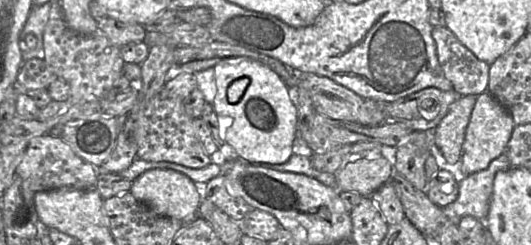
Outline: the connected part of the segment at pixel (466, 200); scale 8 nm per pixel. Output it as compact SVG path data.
M504 152L492 160L486 169L464 177L458 185L459 193L453 202L454 217L451 221L457 225L457 220L463 216L484 221L490 208L495 175L510 168L509 158Z

